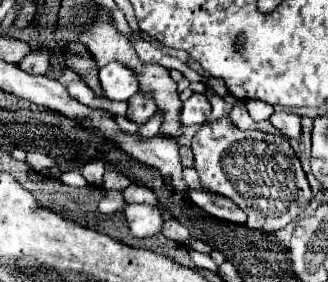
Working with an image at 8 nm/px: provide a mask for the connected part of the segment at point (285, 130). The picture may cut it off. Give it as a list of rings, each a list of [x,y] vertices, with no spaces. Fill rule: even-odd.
[[[276,109],[272,115],[270,115],[270,125],[276,127],[282,135],[290,137],[290,139],[298,139],[300,137],[300,117],[298,115],[292,115],[292,113],[286,113],[282,109]]]

